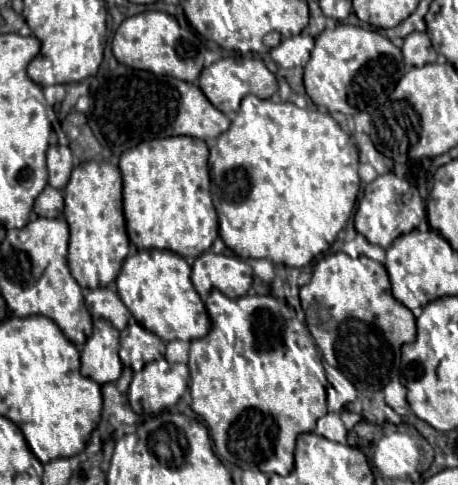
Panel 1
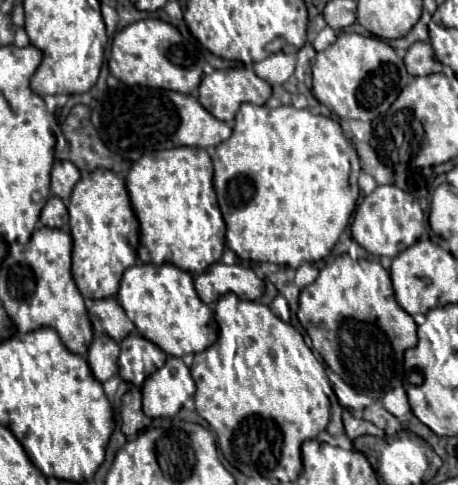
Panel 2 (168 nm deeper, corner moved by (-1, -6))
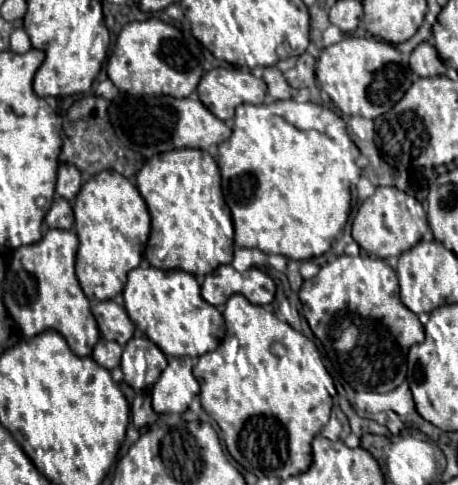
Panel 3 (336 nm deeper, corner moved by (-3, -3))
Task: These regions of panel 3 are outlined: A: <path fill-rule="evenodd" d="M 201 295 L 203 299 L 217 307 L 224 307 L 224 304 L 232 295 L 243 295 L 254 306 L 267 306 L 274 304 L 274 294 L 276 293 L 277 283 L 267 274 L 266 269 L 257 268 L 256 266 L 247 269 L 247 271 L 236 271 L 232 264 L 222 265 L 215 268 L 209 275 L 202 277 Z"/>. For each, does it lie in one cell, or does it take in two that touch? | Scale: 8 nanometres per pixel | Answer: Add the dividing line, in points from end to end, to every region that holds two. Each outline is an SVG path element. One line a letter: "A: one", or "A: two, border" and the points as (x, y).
A: one

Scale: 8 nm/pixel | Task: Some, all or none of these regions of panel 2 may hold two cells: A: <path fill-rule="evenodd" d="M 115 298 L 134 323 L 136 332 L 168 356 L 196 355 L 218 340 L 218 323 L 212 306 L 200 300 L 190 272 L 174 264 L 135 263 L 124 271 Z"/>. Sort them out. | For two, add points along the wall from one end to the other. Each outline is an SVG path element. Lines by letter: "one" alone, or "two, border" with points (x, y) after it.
A: one

